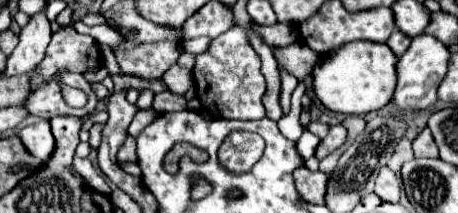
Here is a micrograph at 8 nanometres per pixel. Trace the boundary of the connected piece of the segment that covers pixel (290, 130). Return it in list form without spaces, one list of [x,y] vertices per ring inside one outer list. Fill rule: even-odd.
[[[301,80],[301,82],[297,84],[297,88],[293,90],[293,98],[291,98],[291,106],[293,106],[293,108],[291,108],[291,112],[277,122],[281,134],[283,134],[285,138],[293,140],[293,142],[299,140],[299,136],[303,134],[301,124],[299,124],[299,112],[301,112],[301,96],[303,96],[303,92],[305,92],[305,82]]]

